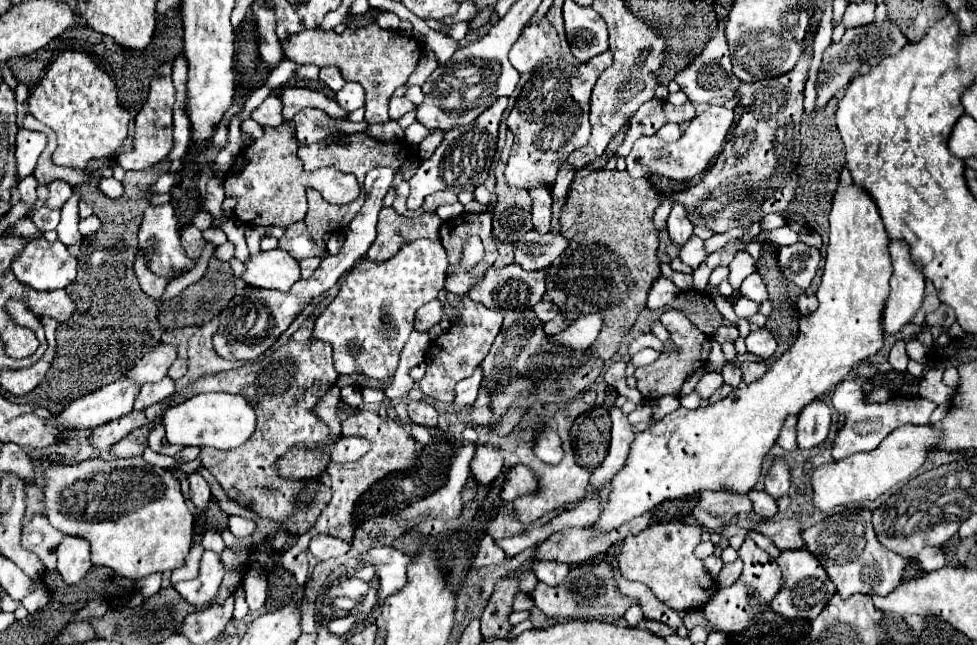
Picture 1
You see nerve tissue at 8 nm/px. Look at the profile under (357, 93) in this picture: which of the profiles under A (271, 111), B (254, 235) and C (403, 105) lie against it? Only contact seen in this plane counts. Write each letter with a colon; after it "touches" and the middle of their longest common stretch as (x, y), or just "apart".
A: apart
B: apart
C: apart

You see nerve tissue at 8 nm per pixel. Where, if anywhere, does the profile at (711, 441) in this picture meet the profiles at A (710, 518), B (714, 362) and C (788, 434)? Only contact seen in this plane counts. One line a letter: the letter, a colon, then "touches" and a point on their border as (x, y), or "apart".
A: touches (723, 491)
B: apart
C: touches (783, 425)

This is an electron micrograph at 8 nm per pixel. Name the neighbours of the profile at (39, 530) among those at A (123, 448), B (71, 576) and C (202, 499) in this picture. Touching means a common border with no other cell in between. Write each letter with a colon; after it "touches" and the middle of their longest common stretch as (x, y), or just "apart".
A: apart
B: touches (56, 553)
C: apart

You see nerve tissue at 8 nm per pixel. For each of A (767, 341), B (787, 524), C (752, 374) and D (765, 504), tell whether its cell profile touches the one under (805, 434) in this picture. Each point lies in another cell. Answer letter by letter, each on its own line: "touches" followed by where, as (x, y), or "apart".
A: apart
B: apart
C: apart
D: apart

